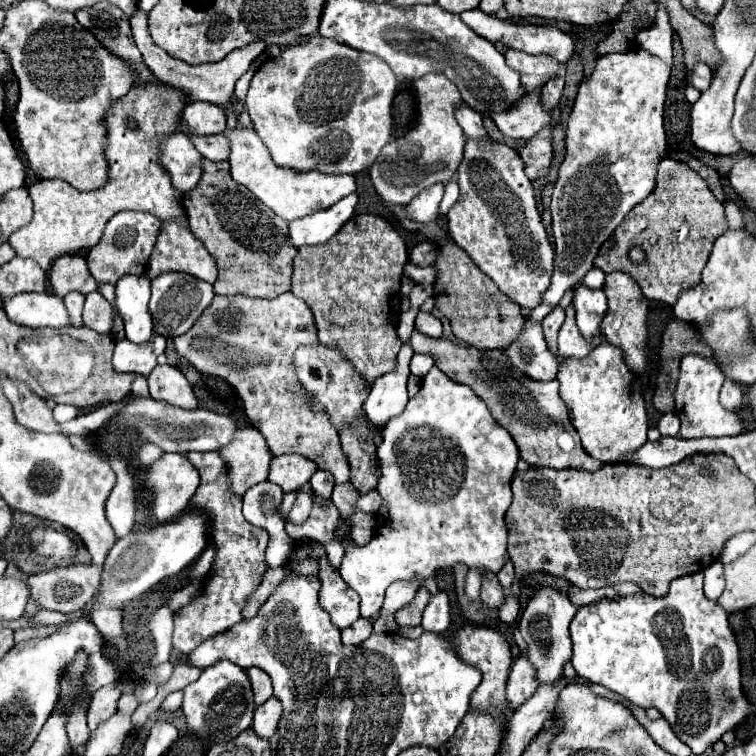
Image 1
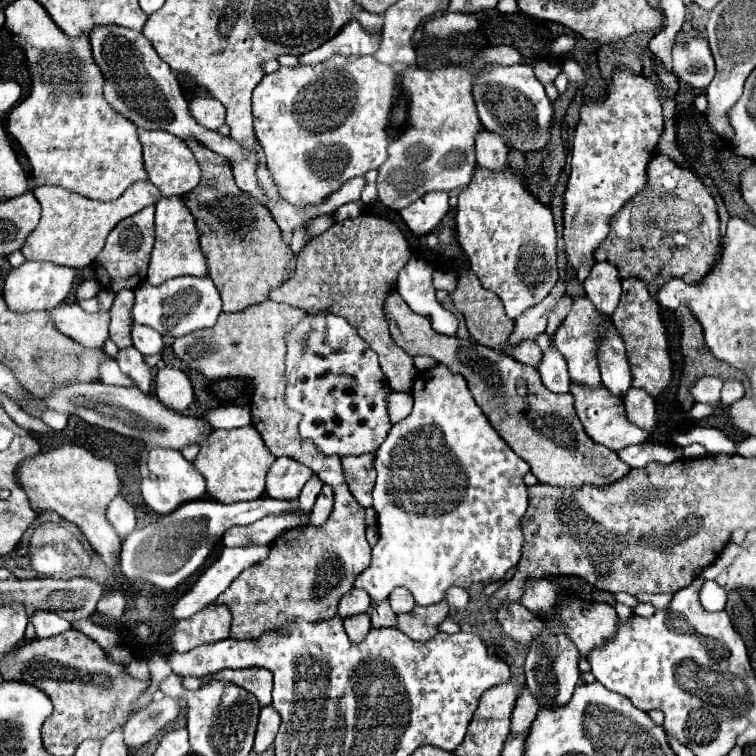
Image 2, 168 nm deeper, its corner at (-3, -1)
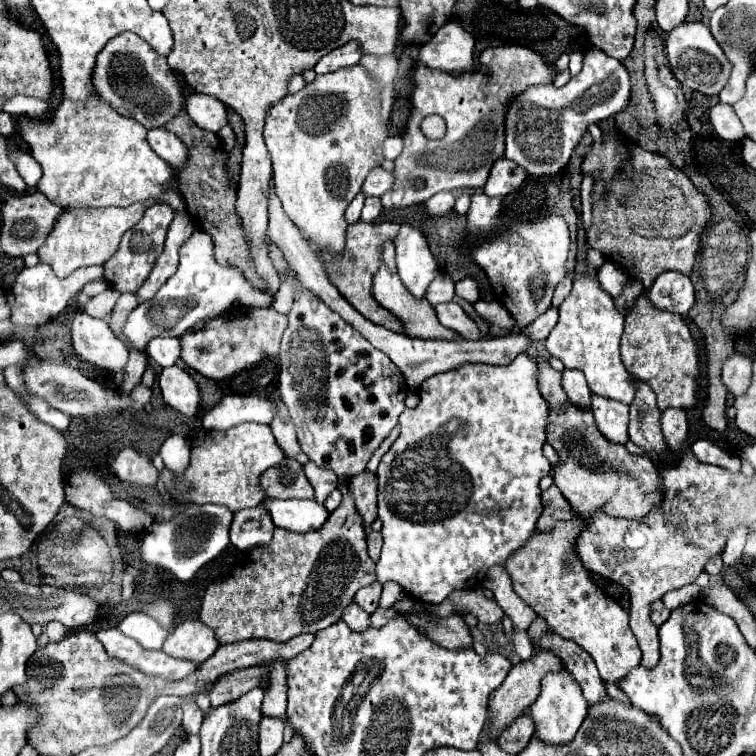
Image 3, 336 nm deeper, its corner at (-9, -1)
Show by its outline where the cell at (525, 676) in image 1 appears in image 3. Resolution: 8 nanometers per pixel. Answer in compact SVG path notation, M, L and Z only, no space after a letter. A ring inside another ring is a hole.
M520 715L510 727L502 731L502 735L498 737L498 745L502 751L518 755L528 745L530 737L532 737L532 719L528 719L528 715Z

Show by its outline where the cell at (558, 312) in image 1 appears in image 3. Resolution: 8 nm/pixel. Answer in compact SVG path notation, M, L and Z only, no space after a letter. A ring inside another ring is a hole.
M566 275L566 277L558 283L558 287L556 287L556 291L554 291L552 305L558 307L558 305L560 305L560 303L570 295L570 289L572 289L572 275Z

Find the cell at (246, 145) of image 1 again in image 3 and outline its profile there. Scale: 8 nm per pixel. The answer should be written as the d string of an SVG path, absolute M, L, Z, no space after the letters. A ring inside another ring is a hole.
M376 167L370 171L370 175L366 177L364 181L364 187L362 191L366 195L384 195L386 191L390 191L394 185L394 173L392 171L386 171L384 167Z

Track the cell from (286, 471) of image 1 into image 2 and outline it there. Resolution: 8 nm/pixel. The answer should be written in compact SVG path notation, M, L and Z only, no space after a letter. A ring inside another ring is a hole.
M278 457L266 477L266 495L272 499L292 501L300 495L304 483L314 475L314 471L292 457Z

